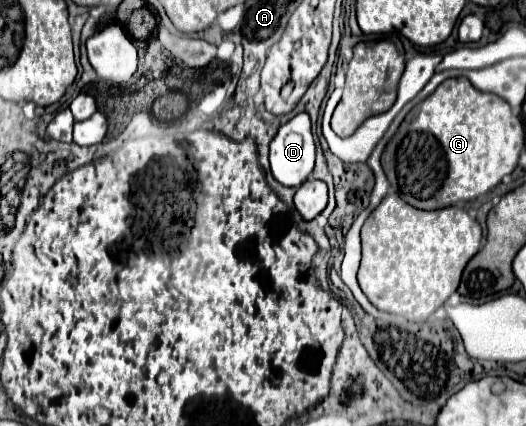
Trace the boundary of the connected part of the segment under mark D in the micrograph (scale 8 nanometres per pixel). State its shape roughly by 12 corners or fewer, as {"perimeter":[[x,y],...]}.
{"perimeter":[[296,114],[270,142],[270,170],[300,186],[314,170],[310,116]]}

